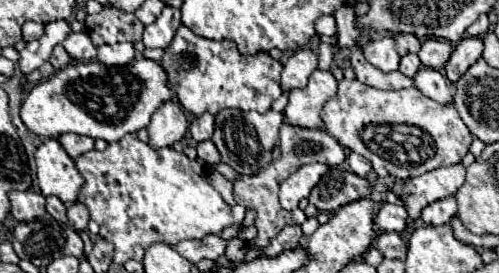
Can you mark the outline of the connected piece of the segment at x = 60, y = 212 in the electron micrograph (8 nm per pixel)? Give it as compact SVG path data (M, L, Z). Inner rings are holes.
M46 197L46 211L60 223L68 223L66 219L66 207L58 197Z

